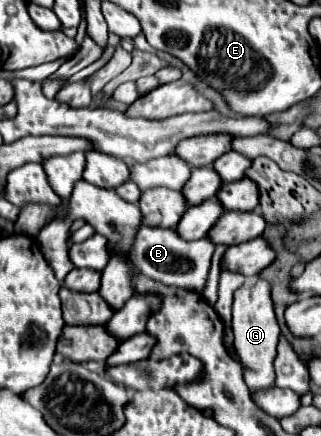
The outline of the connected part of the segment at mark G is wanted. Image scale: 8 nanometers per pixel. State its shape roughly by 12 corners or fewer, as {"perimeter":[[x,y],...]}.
{"perimeter":[[270,283],[234,293],[234,349],[252,393],[274,387]]}

